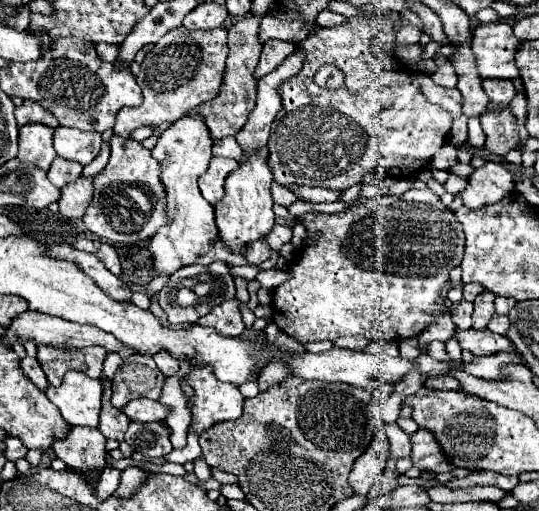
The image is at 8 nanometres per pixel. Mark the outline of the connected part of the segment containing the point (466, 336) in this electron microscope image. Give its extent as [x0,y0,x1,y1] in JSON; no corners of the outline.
[454,331,514,357]

